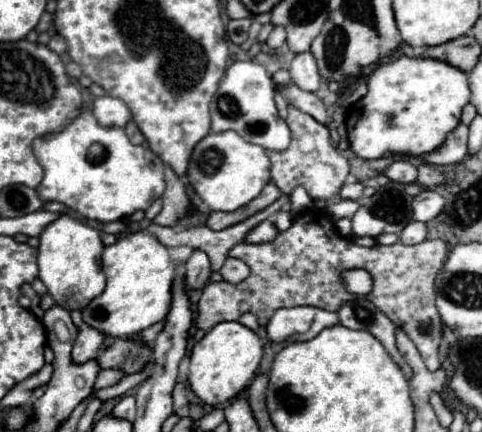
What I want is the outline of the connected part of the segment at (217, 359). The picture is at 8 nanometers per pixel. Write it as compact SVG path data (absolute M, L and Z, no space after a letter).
M221 322L211 328L203 340L191 350L189 364L189 388L207 406L221 406L233 400L247 384L257 376L259 362L263 358L263 342L257 334L239 322Z

